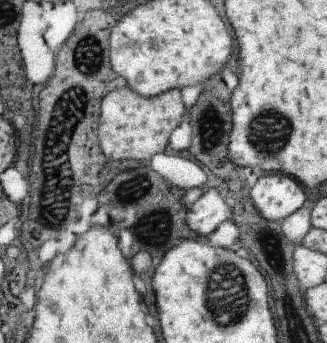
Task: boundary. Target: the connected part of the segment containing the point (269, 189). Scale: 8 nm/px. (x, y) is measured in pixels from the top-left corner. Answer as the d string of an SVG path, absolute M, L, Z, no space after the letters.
M280 173L260 178L251 188L251 197L258 212L273 223L284 222L309 202L304 185Z

